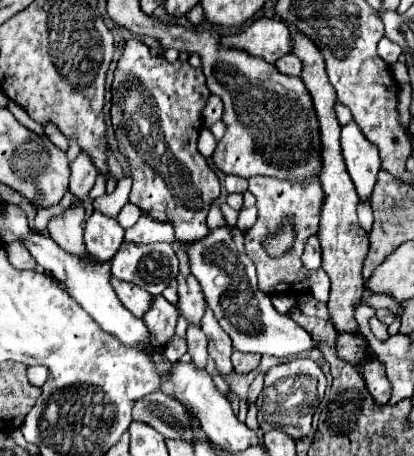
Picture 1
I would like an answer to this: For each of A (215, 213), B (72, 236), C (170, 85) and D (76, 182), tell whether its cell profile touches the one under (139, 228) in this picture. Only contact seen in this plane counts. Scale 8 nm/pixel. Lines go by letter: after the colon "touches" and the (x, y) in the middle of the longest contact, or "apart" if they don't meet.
A: apart
B: apart
C: touches (165, 223)
D: apart

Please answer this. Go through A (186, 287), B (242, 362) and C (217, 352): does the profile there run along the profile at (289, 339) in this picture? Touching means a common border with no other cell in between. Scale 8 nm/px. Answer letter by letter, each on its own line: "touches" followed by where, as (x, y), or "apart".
A: touches (194, 275)
B: touches (247, 352)
C: touches (221, 326)

